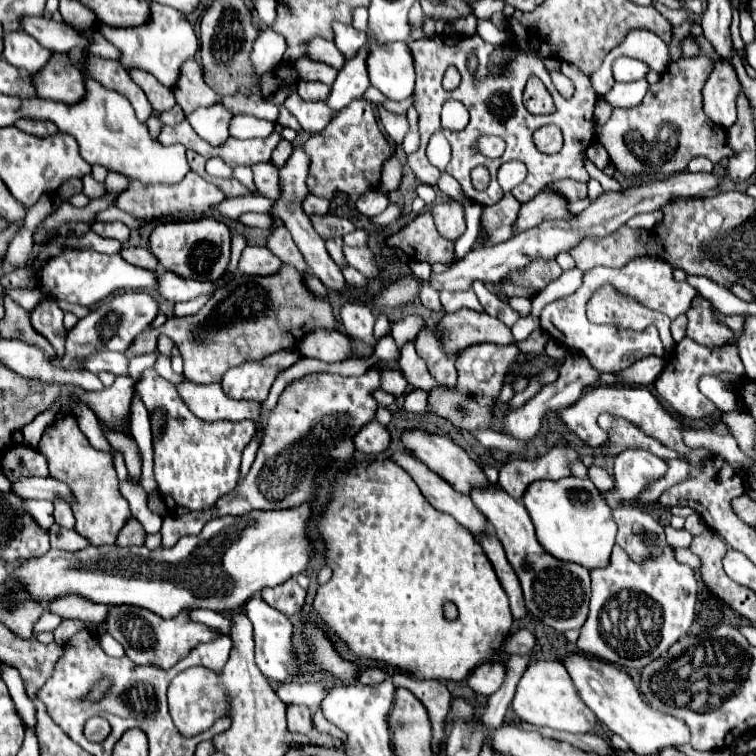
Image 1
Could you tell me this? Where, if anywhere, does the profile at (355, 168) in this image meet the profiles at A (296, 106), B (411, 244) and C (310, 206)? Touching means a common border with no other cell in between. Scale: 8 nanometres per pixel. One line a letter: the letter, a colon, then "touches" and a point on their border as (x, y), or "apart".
A: touches (326, 125)
B: apart
C: touches (318, 195)

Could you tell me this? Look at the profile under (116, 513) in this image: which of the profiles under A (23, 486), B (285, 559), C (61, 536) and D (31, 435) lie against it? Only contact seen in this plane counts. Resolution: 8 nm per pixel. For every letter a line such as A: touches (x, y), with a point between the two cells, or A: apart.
A: touches (65, 485)
B: touches (102, 545)
C: touches (81, 535)
D: touches (46, 428)

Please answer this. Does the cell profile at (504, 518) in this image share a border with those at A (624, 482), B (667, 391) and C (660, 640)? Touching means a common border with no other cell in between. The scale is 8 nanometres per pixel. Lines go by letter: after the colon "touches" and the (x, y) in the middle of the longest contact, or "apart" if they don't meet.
A: apart
B: apart
C: touches (589, 599)

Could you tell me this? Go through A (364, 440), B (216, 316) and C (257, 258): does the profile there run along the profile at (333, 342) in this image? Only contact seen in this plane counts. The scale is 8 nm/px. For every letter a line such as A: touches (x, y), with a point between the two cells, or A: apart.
A: apart
B: touches (316, 331)
C: apart

